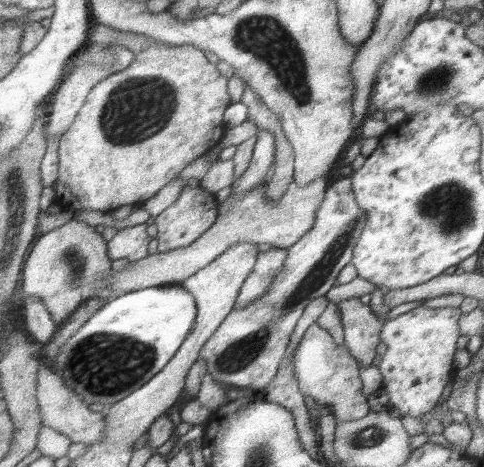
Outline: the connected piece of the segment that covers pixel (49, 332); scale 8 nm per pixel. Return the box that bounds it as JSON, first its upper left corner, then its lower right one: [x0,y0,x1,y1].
[23,296,61,346]

